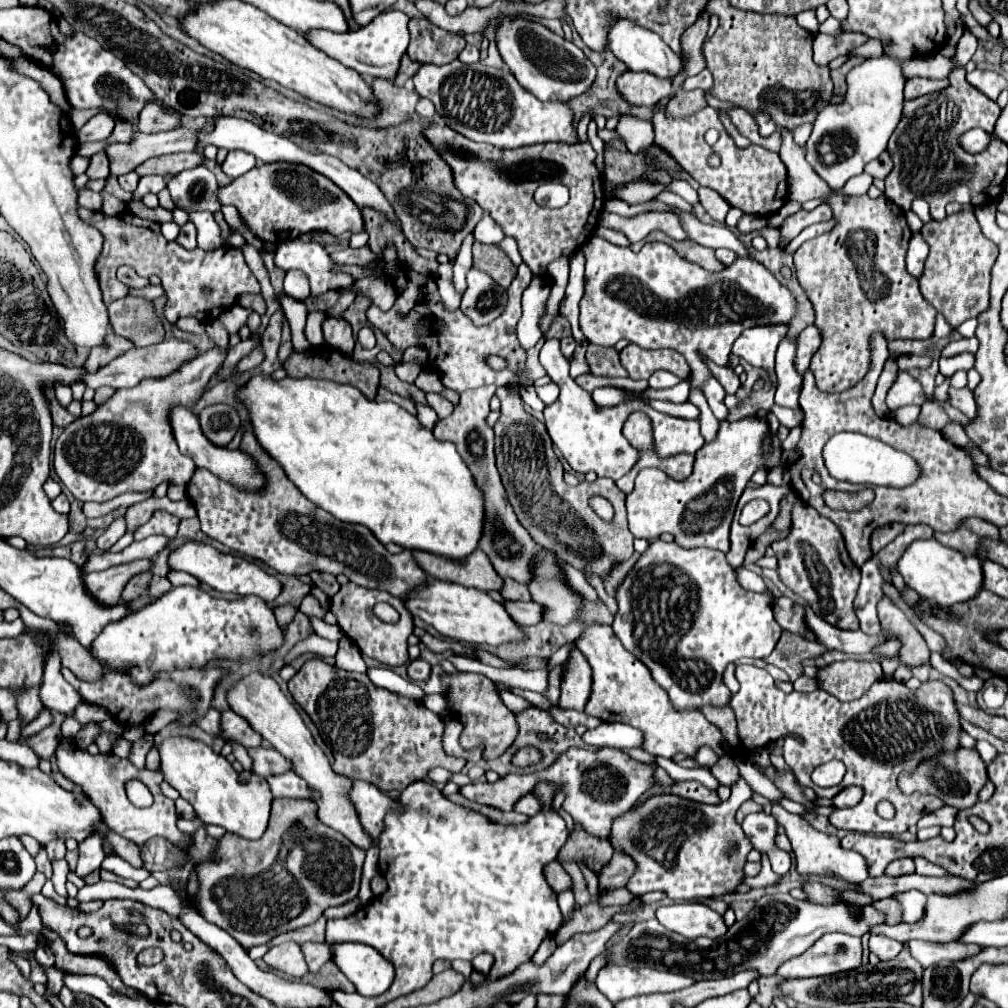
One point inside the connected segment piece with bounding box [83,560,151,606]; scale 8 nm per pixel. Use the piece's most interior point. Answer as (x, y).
(106, 586)

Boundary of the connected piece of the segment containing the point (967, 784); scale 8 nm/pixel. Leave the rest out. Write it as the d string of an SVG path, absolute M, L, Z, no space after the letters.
M959 746L959 750L955 752L939 752L939 756L931 756L931 760L923 760L923 764L919 764L919 768L915 768L915 772L911 774L903 772L903 776L899 776L899 790L903 790L903 794L911 794L911 792L935 794L947 806L963 810L963 808L971 808L977 802L977 794L985 786L985 782L987 782L987 768L981 756L971 748Z

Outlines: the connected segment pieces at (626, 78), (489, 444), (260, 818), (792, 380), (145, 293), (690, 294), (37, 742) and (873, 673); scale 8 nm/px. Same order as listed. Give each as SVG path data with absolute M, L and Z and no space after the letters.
M625 70L617 78L617 90L629 104L657 104L671 94L671 80L661 80L649 72Z
M495 386L463 392L459 406L455 406L453 414L449 414L445 420L439 420L435 424L433 434L437 440L453 442L457 446L463 462L467 464L467 468L475 476L477 488L485 496L485 518L483 518L485 524L483 524L483 536L479 540L479 548L489 556L489 560L499 576L507 576L507 578L513 578L521 584L527 584L531 580L529 562L535 556L537 544L535 544L535 540L531 540L529 532L519 524L519 520L517 520L517 516L507 500L507 492L501 484L499 472L495 468L493 430L485 424L485 418L489 414L489 400L493 398L493 394L495 394Z
M171 736L157 750L163 778L197 810L205 824L223 826L227 832L235 832L247 840L257 840L265 832L273 800L265 778L255 772L237 774L225 756L215 754L205 742L187 736Z
M785 336L783 342L777 348L777 392L775 392L775 404L785 408L799 408L799 392L803 388L803 376L799 376L799 370L795 368L795 348L797 338Z
M147 286L147 288L143 288L143 290L131 290L129 294L139 294L139 296L143 296L143 298L149 298L149 300L155 300L155 298L161 298L161 296L165 296L165 292L163 292L163 288L161 286Z
M591 236L587 244L583 244L585 254L585 294L579 302L579 328L591 344L607 346L617 344L621 338L627 338L641 348L673 348L685 356L691 366L691 386L701 386L707 402L721 422L727 420L729 408L725 406L725 390L717 380L713 380L703 356L721 362L723 367L729 366L729 354L733 340L745 328L763 326L763 324L789 324L795 314L795 298L793 294L775 280L775 276L753 258L737 258L731 266L725 266L721 272L707 272L687 260L683 260L669 244L663 242L647 242L639 252L631 248L615 246L603 238Z
M51 712L53 714L53 724L43 728L39 734L35 736L29 736L23 740L25 746L29 746L39 760L49 760L59 744L59 738L61 738L61 722L65 720L63 714L57 714L57 712Z
M843 660L819 667L815 679L819 689L833 694L841 702L861 698L875 680L883 678L879 662Z

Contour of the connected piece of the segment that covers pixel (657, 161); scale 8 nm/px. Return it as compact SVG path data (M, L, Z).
M605 146L605 178L609 182L631 182L643 174L647 174L653 182L669 184L673 178L669 176L671 168L679 168L675 160L665 154L661 148L653 146L647 154L621 154L611 146Z

